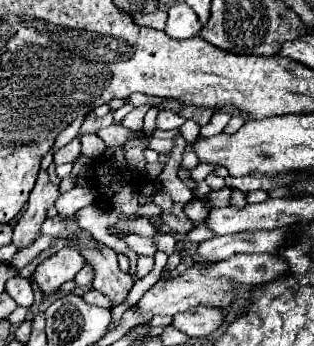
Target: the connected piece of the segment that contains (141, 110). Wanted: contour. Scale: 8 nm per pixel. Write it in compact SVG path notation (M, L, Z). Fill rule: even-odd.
M144 104L144 106L134 108L130 114L126 114L126 118L122 120L122 126L132 128L132 130L140 130L142 128L142 122L144 122L144 116L146 116L148 110L150 110L150 104Z

